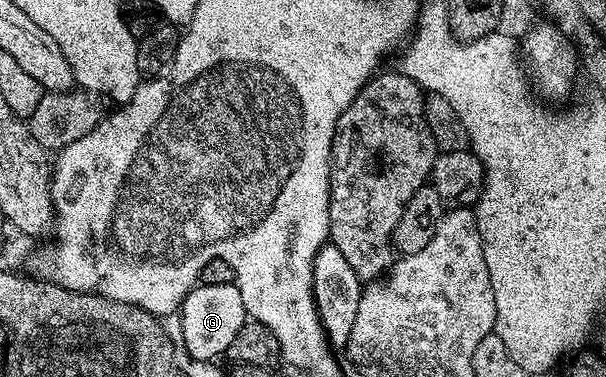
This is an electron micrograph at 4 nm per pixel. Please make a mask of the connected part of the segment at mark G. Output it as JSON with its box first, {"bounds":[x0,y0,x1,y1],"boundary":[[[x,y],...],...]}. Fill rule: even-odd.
{"bounds":[177,285,247,361],"boundary":[[[200,285],[190,289],[177,314],[187,354],[193,359],[215,361],[226,354],[229,343],[247,320],[241,291],[234,285]]]}

